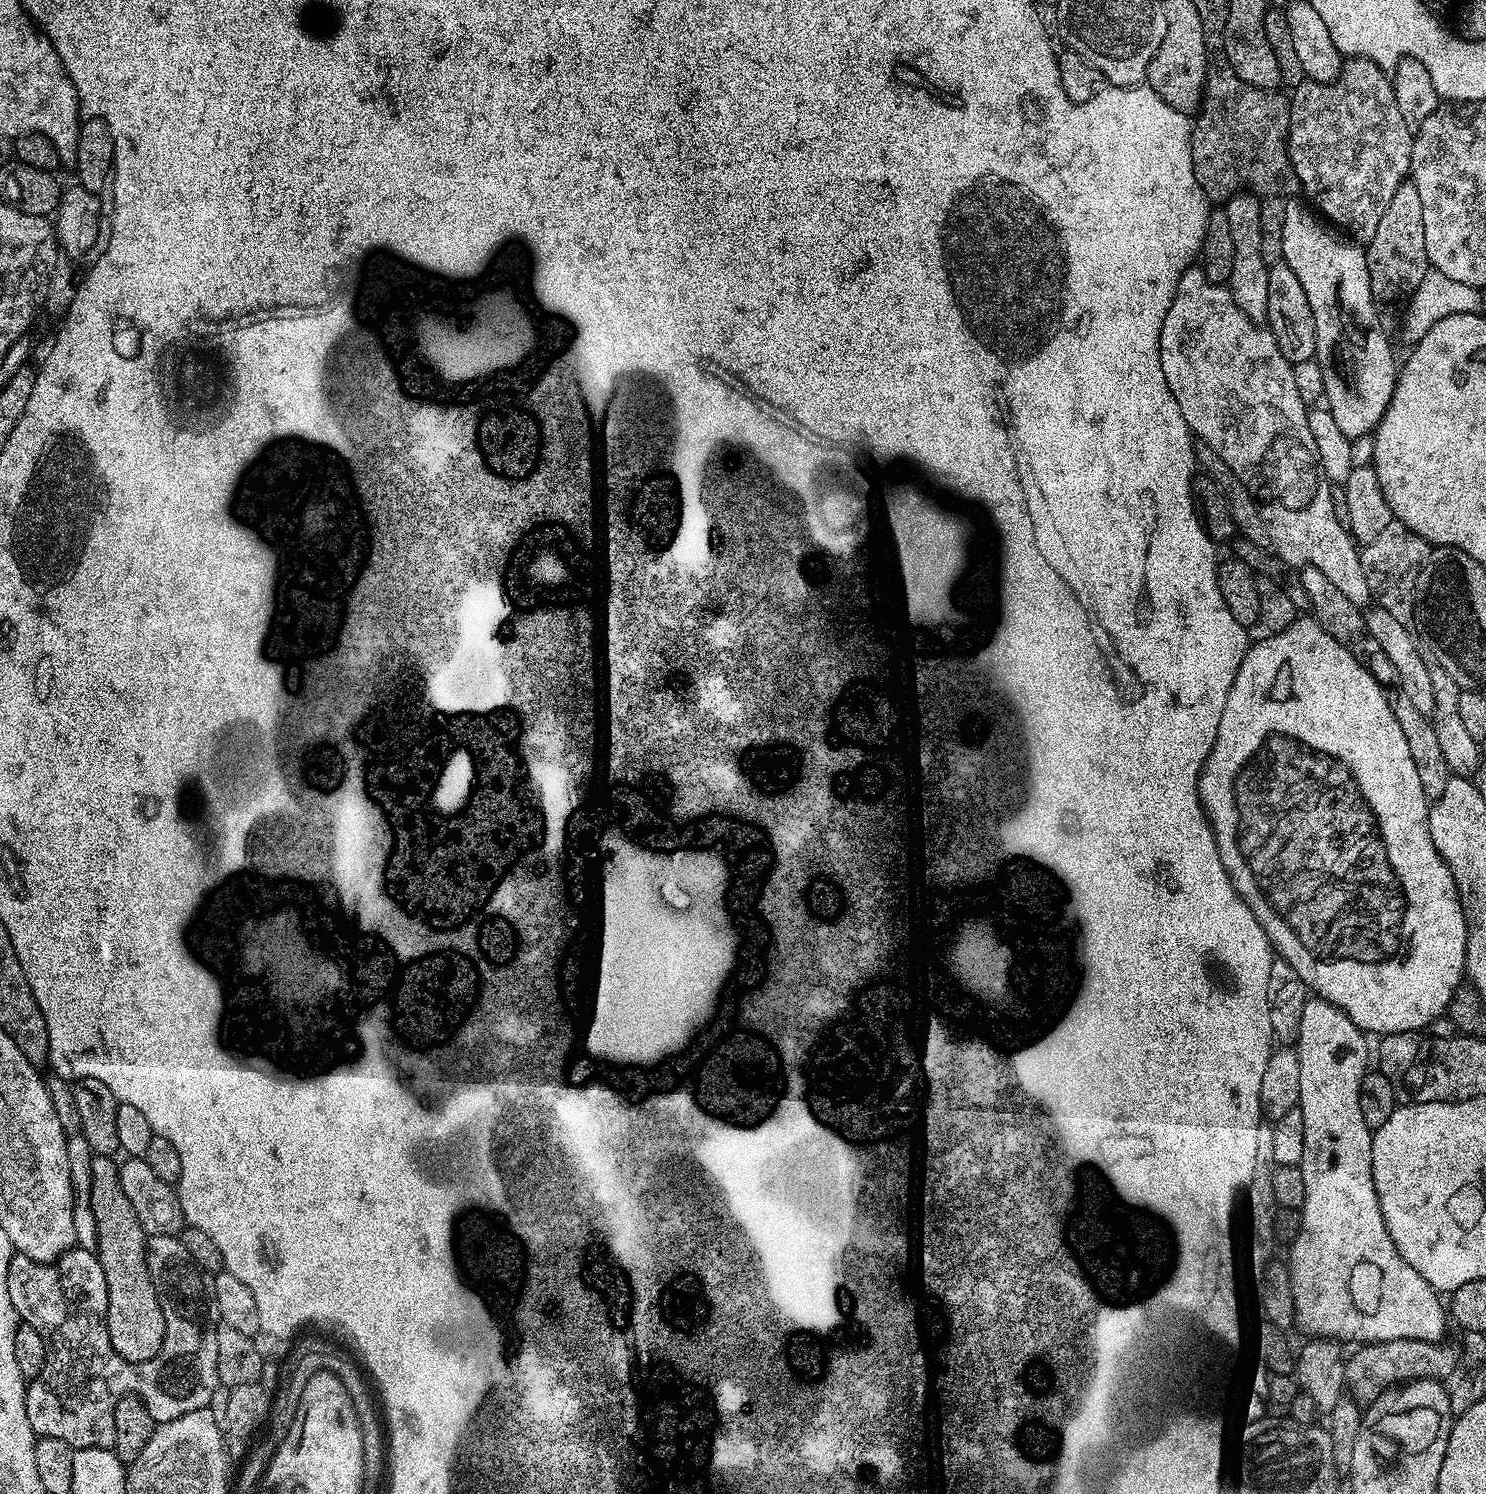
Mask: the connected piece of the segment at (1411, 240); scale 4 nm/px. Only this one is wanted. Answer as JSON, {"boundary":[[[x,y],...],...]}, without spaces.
{"boundary":[[[1403,182],[1394,193],[1390,206],[1382,215],[1377,233],[1366,244],[1370,286],[1372,292],[1381,301],[1396,300],[1399,296],[1411,297],[1413,290],[1426,278],[1430,271],[1426,254],[1426,234],[1422,226],[1422,201],[1418,186]]]}

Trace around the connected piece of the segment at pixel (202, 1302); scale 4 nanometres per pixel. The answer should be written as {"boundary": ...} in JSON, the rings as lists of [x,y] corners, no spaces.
{"boundary":[[[177,1235],[151,1236],[145,1243],[146,1259],[144,1269],[148,1273],[157,1308],[160,1308],[163,1331],[161,1335],[170,1340],[168,1348],[182,1350],[188,1362],[196,1362],[196,1376],[184,1378],[182,1382],[168,1384],[158,1382],[156,1404],[152,1406],[158,1418],[170,1418],[172,1421],[194,1410],[210,1406],[212,1394],[218,1388],[218,1340],[220,1326],[217,1299],[214,1298],[213,1277],[198,1264],[186,1251]]]}

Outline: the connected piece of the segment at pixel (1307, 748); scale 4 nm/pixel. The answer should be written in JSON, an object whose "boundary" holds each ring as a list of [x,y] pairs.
{"boundary":[[[1297,618],[1286,630],[1265,635],[1263,637],[1265,640],[1260,640],[1257,644],[1255,641],[1242,658],[1242,666],[1238,666],[1238,674],[1234,678],[1234,686],[1230,686],[1230,698],[1226,698],[1226,710],[1222,714],[1222,722],[1218,722],[1218,738],[1206,758],[1204,768],[1200,771],[1200,801],[1208,814],[1208,820],[1212,823],[1212,832],[1216,835],[1218,850],[1228,871],[1228,877],[1234,882],[1240,897],[1246,901],[1250,910],[1258,918],[1262,930],[1266,930],[1275,955],[1281,960],[1290,962],[1290,966],[1294,966],[1294,970],[1298,970],[1298,978],[1302,978],[1302,982],[1306,982],[1309,990],[1317,997],[1328,1000],[1342,1009],[1365,1034],[1380,1032],[1379,1035],[1385,1037],[1399,1032],[1419,1032],[1435,1025],[1436,1021],[1447,1013],[1448,1003],[1454,998],[1456,991],[1462,987],[1462,981],[1466,976],[1464,963],[1468,946],[1468,919],[1464,916],[1464,906],[1460,901],[1460,891],[1454,880],[1454,874],[1450,874],[1446,862],[1440,857],[1430,838],[1430,826],[1428,825],[1430,801],[1422,790],[1422,781],[1418,778],[1418,766],[1414,766],[1410,746],[1406,743],[1406,734],[1402,734],[1402,726],[1398,726],[1398,718],[1392,709],[1389,693],[1384,693],[1383,686],[1360,665],[1361,657],[1357,653],[1342,642],[1338,642],[1338,638],[1330,635],[1315,618],[1307,619]]]}

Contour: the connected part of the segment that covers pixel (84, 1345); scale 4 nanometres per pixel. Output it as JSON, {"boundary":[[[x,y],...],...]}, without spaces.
{"boundary":[[[79,1246],[69,1248],[68,1251],[60,1255],[60,1257],[51,1264],[34,1262],[30,1258],[16,1254],[12,1256],[12,1261],[8,1267],[8,1285],[10,1286],[10,1296],[8,1300],[14,1302],[14,1310],[16,1311],[17,1317],[19,1317],[23,1323],[34,1326],[34,1330],[38,1330],[38,1334],[42,1334],[44,1345],[46,1346],[46,1362],[42,1366],[40,1373],[27,1381],[24,1390],[24,1397],[26,1398],[26,1418],[30,1418],[30,1426],[36,1431],[37,1437],[47,1438],[49,1440],[61,1440],[62,1442],[66,1442],[68,1447],[73,1450],[77,1448],[113,1449],[115,1446],[115,1432],[114,1430],[110,1430],[110,1428],[114,1428],[114,1422],[110,1420],[110,1414],[106,1414],[106,1392],[108,1392],[108,1396],[117,1396],[128,1387],[128,1382],[124,1380],[126,1367],[112,1356],[112,1349],[109,1348],[108,1344],[108,1336],[105,1335],[104,1324],[101,1323],[101,1316],[104,1316],[104,1313],[106,1313],[104,1304],[106,1303],[106,1294],[108,1291],[106,1290],[106,1276],[102,1274],[100,1257],[96,1255],[95,1251]]]}

